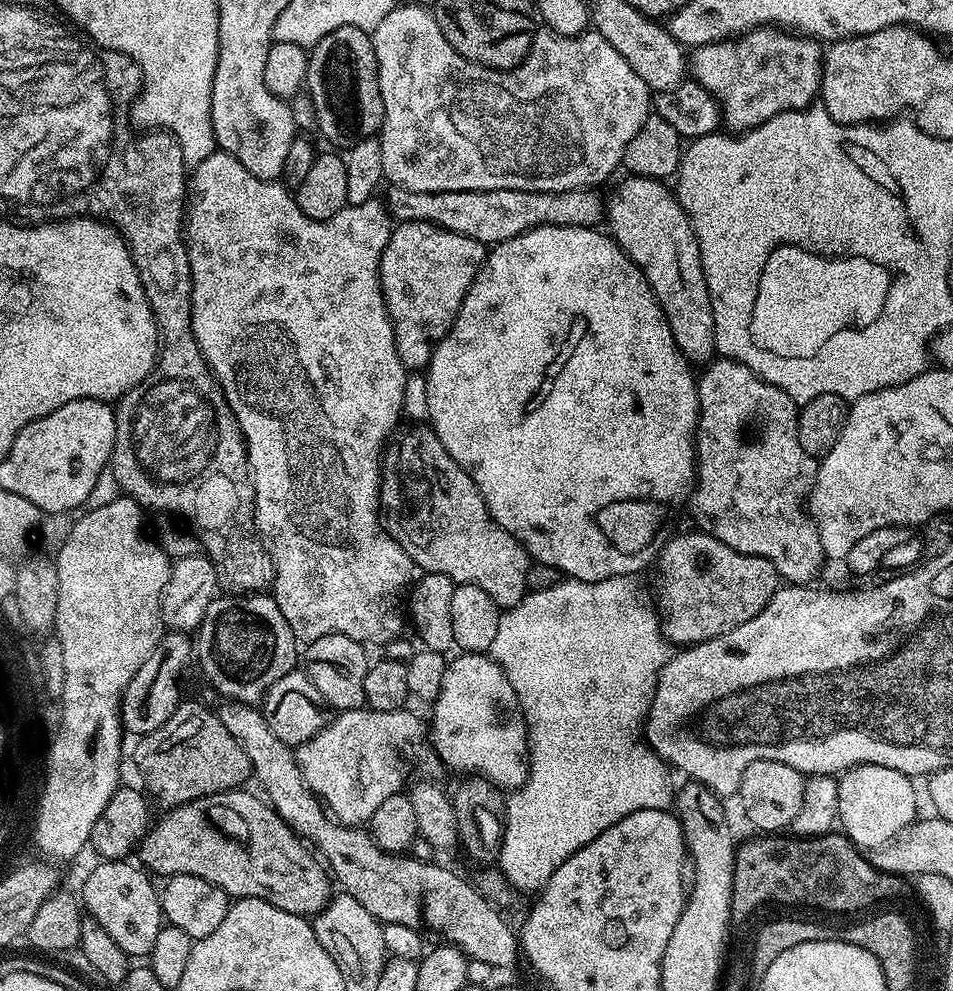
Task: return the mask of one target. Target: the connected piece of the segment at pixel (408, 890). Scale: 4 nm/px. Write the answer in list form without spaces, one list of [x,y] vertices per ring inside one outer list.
[[[224,702],[221,705],[221,708],[218,708],[218,715],[222,726],[226,726],[226,730],[230,730],[234,742],[238,742],[238,746],[242,746],[242,750],[247,754],[255,779],[260,779],[260,784],[264,787],[263,795],[266,797],[267,803],[271,804],[272,809],[292,827],[292,831],[297,836],[303,838],[314,848],[316,844],[315,851],[322,857],[327,871],[331,873],[335,883],[343,891],[358,898],[358,902],[362,902],[362,906],[366,906],[366,910],[370,910],[370,914],[374,914],[374,918],[383,925],[397,924],[419,929],[420,924],[425,924],[430,931],[440,935],[441,941],[461,948],[469,961],[476,963],[477,960],[478,963],[489,964],[492,968],[515,966],[516,959],[519,961],[522,956],[517,933],[500,917],[500,912],[496,909],[499,907],[493,901],[486,899],[475,883],[467,884],[458,873],[443,868],[442,865],[436,864],[437,862],[418,860],[408,854],[383,852],[374,842],[371,831],[360,826],[348,827],[337,823],[328,814],[320,798],[305,784],[295,751],[289,744],[282,742],[282,738],[277,738],[274,730],[270,730],[270,726],[264,721],[263,711],[250,704]]]

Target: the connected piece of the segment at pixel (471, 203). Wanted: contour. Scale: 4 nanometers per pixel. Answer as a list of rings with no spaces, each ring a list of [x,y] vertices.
[[[395,186],[387,189],[386,207],[393,221],[430,222],[439,228],[450,230],[454,234],[466,234],[486,246],[501,244],[526,230],[541,228],[547,224],[554,226],[578,226],[579,228],[596,228],[602,220],[602,196],[592,188],[575,188],[569,192],[527,192],[526,190],[462,190],[461,192],[415,192]]]

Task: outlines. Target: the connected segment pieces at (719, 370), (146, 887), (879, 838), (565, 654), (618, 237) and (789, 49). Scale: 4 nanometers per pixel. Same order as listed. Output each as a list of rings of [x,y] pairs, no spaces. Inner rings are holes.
[[[716,358],[699,373],[696,393],[700,399],[700,422],[696,430],[696,483],[690,497],[690,509],[696,519],[695,527],[705,532],[707,536],[718,538],[726,546],[738,550],[742,554],[754,554],[758,558],[766,558],[774,566],[774,570],[780,576],[781,581],[792,586],[808,586],[820,572],[820,567],[826,564],[824,547],[820,541],[820,535],[816,529],[816,522],[812,519],[806,501],[812,490],[812,483],[816,481],[818,467],[817,457],[806,454],[802,450],[802,442],[798,442],[798,406],[778,386],[761,380],[754,370],[750,370],[742,362],[727,358]]]
[[[127,859],[96,862],[78,891],[78,899],[83,911],[102,926],[118,946],[122,946],[128,957],[147,957],[162,927],[160,892],[152,885],[153,877],[143,867],[128,863],[132,862]]]
[[[857,764],[848,769],[838,780],[838,824],[843,834],[860,850],[875,850],[889,844],[918,819],[916,788],[912,784],[913,777],[886,766]]]
[[[621,577],[606,578],[598,582],[582,582],[571,578],[561,579],[558,586],[550,590],[538,590],[528,592],[524,600],[518,606],[501,611],[498,622],[498,634],[494,634],[494,642],[490,649],[490,655],[498,667],[504,671],[506,678],[510,678],[510,686],[520,703],[520,711],[524,714],[524,722],[528,725],[528,777],[521,788],[515,789],[507,797],[504,810],[504,841],[500,847],[500,859],[498,871],[504,875],[513,889],[520,892],[539,893],[544,883],[562,866],[570,854],[574,854],[582,846],[594,842],[602,830],[610,830],[614,822],[618,822],[623,816],[634,814],[638,810],[668,810],[674,804],[674,787],[672,788],[672,776],[669,765],[665,764],[653,748],[644,739],[644,722],[648,719],[648,711],[652,705],[652,695],[656,692],[656,683],[662,671],[670,659],[670,641],[665,638],[662,621],[657,609],[650,603],[650,596],[640,589],[639,579],[632,578],[622,583]]]
[[[625,175],[625,180],[617,186],[612,192],[612,197],[606,200],[606,224],[608,220],[607,231],[610,233],[616,245],[624,251],[624,253],[633,260],[638,266],[638,270],[642,270],[642,274],[646,278],[646,282],[652,288],[652,292],[656,296],[656,301],[660,303],[661,310],[664,311],[666,322],[670,326],[670,334],[674,334],[674,342],[678,346],[678,350],[682,353],[689,364],[693,366],[704,366],[709,363],[717,355],[716,339],[714,338],[714,310],[710,306],[710,290],[706,286],[706,278],[702,270],[702,262],[700,261],[700,247],[696,241],[696,231],[692,229],[692,220],[688,217],[688,210],[680,203],[675,191],[671,187],[667,188],[664,180],[651,180],[648,176]]]
[[[755,26],[735,38],[691,49],[690,76],[716,99],[723,127],[739,134],[783,112],[809,107],[820,94],[824,53],[821,41],[811,36],[780,26]]]

